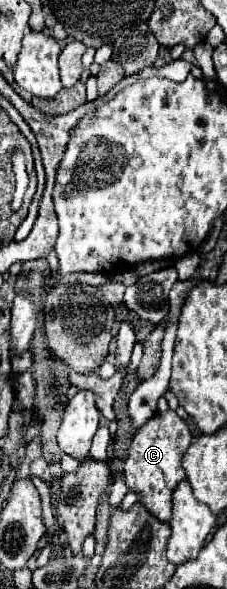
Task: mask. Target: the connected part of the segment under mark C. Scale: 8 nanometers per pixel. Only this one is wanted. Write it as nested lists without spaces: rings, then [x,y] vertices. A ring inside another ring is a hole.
[[[173,410],[167,412],[157,412],[153,418],[143,424],[133,440],[131,448],[127,452],[125,460],[125,484],[129,490],[135,490],[139,494],[139,502],[153,512],[161,522],[171,520],[171,498],[175,486],[185,478],[185,470],[181,466],[181,456],[191,444],[191,432],[185,420],[181,420]]]

